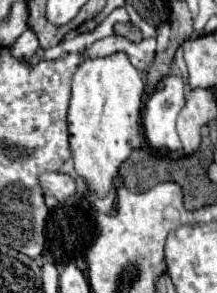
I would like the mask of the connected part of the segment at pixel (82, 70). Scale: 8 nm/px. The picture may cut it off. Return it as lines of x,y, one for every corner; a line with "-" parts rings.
122,51
82,61
72,77
72,97
68,109
70,149
78,175
82,175
90,191
100,197
104,197
112,187
120,163
126,161
132,149
142,143
142,95
144,77

